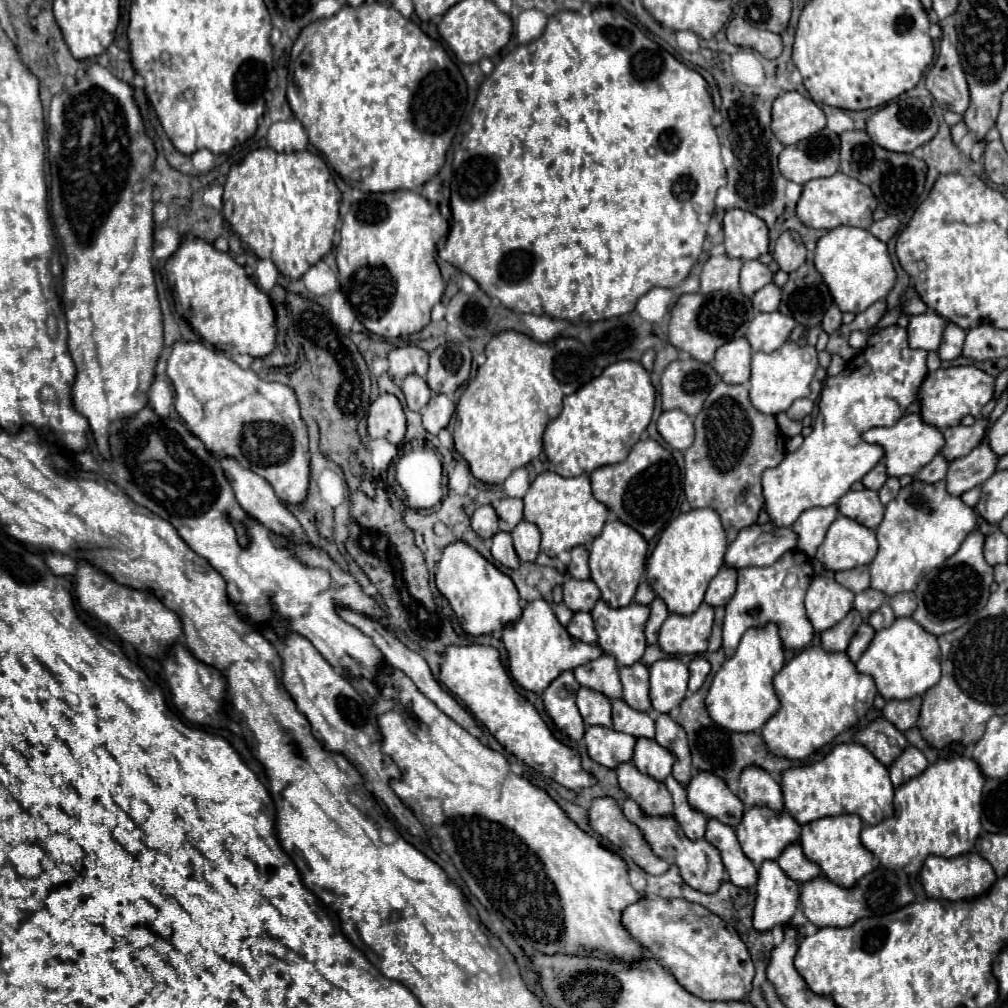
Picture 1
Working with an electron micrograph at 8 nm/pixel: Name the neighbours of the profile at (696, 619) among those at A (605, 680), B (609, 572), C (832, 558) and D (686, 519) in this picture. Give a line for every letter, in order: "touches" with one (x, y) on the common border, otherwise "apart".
A: apart
B: apart
C: apart
D: touches (687, 614)

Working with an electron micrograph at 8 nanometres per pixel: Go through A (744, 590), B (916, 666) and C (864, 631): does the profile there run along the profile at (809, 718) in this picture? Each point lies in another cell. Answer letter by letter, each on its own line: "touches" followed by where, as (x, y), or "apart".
A: touches (804, 647)
B: touches (867, 674)
C: touches (849, 657)

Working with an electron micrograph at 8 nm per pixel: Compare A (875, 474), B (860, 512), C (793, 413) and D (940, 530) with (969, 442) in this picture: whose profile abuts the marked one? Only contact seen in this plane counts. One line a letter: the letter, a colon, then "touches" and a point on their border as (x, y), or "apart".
A: apart
B: apart
C: apart
D: apart

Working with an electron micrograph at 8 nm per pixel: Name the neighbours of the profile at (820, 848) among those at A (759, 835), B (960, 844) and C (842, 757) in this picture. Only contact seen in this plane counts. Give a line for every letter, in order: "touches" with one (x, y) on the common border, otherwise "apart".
A: touches (800, 833)
B: touches (864, 845)
C: touches (837, 814)

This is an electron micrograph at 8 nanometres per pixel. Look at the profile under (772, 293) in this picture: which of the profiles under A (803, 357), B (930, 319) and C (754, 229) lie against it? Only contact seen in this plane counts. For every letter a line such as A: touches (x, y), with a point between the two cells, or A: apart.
A: apart
B: apart
C: apart

